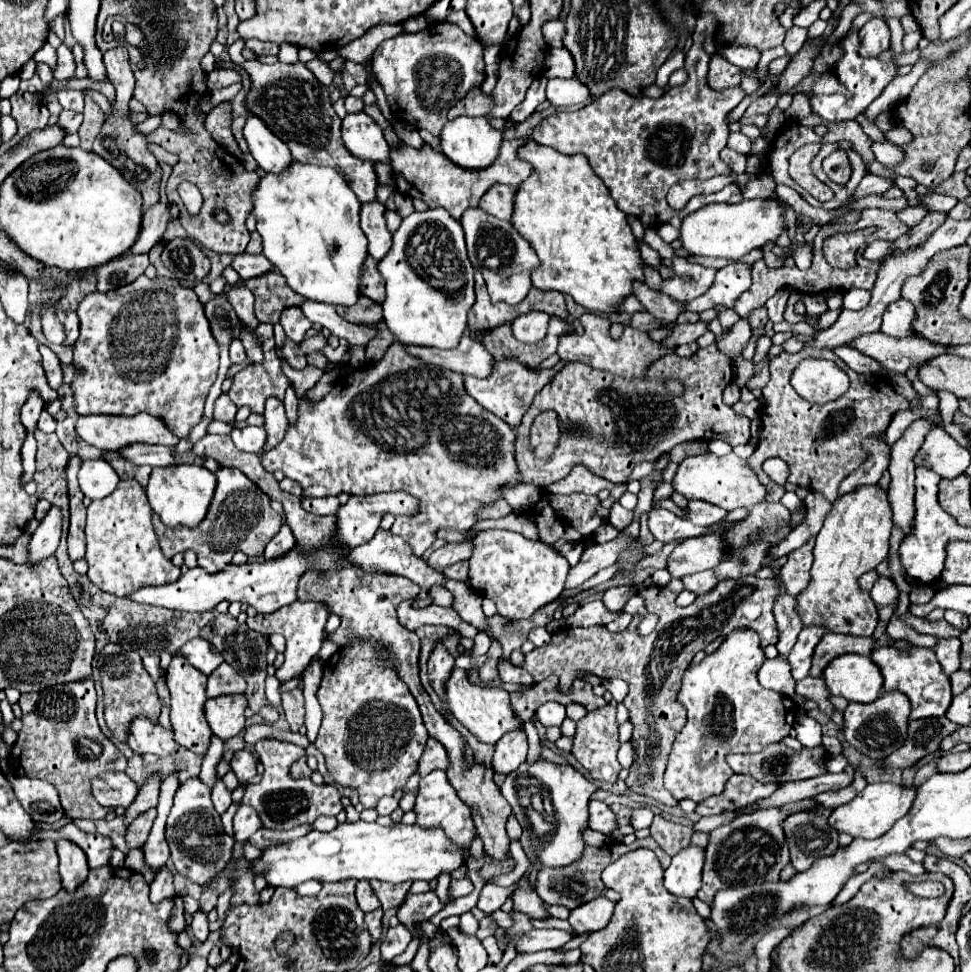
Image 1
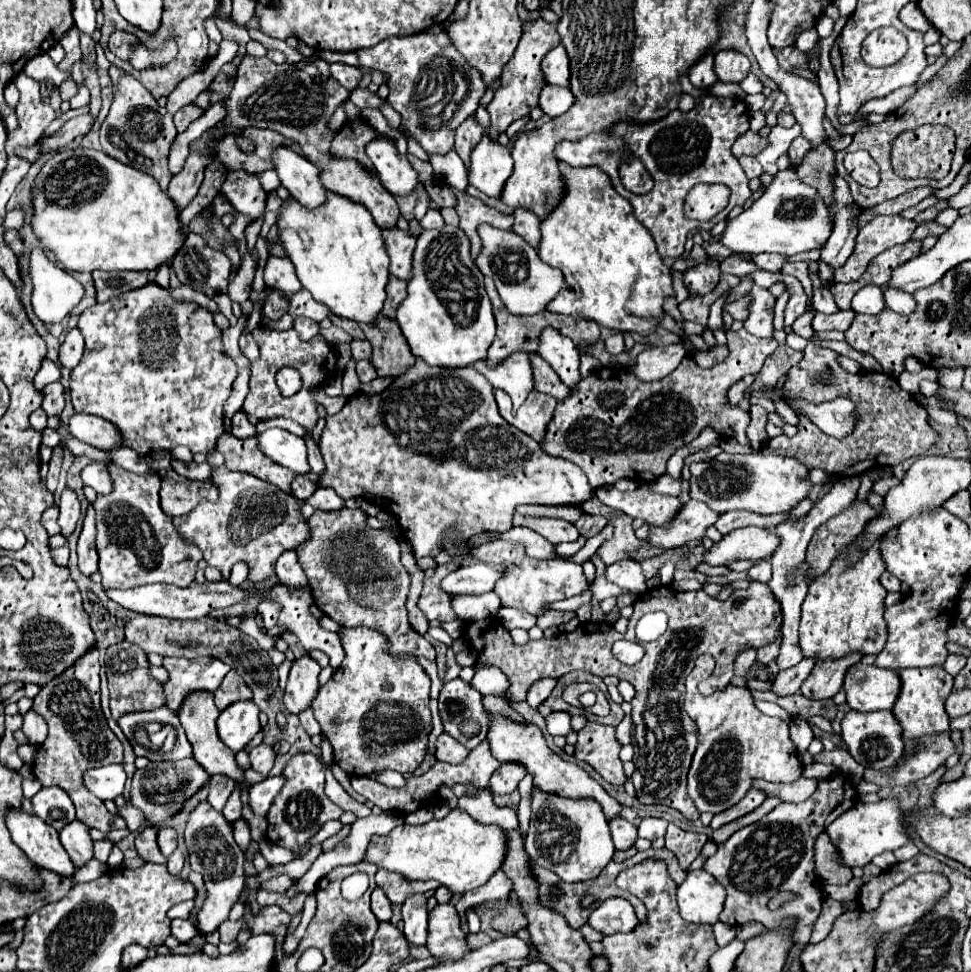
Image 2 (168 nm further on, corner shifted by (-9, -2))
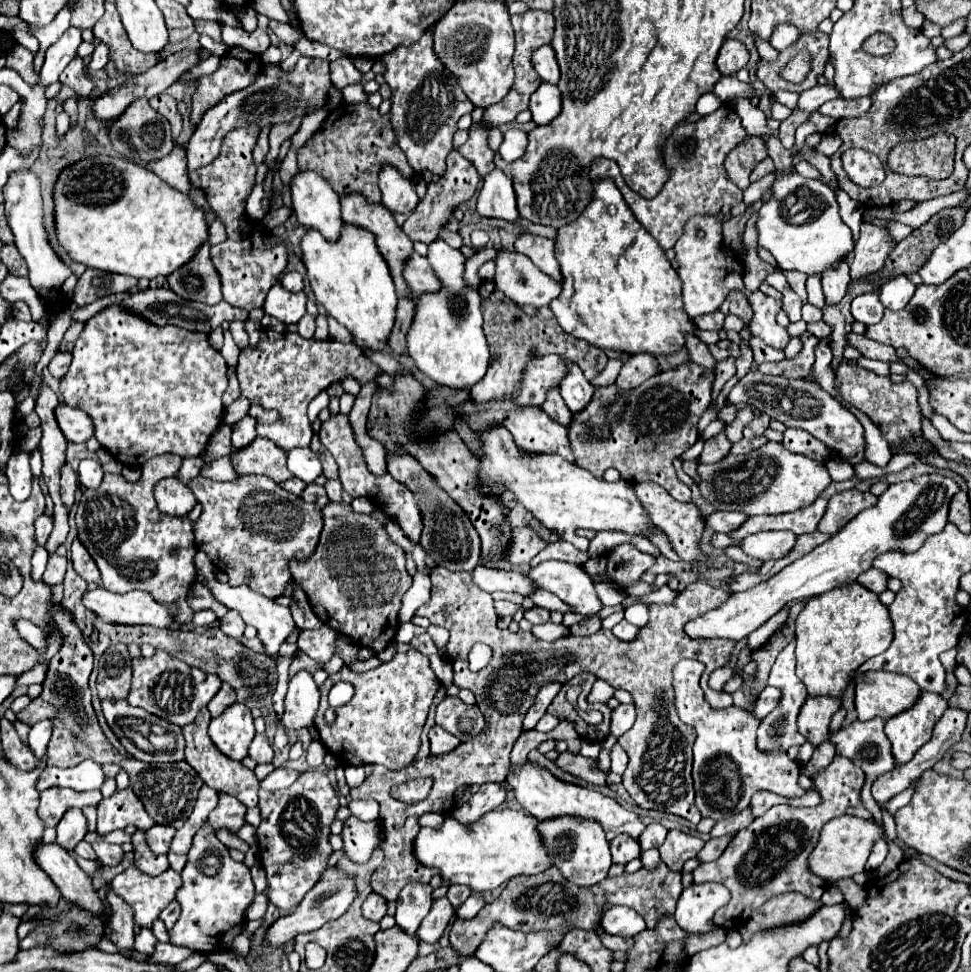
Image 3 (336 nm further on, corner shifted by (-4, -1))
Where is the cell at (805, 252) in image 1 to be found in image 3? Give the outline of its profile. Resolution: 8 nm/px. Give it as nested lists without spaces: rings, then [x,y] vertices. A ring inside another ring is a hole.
[[[806,302],[806,304],[802,306],[802,320],[804,320],[804,322],[816,322],[816,320],[822,320],[822,310],[816,308],[816,306],[812,306],[810,302]]]

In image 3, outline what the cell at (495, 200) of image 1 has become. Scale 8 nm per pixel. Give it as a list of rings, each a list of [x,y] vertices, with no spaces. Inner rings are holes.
[[[522,234],[516,240],[514,248],[526,254],[544,274],[548,274],[554,280],[560,280],[560,266],[554,258],[554,240],[534,234]]]

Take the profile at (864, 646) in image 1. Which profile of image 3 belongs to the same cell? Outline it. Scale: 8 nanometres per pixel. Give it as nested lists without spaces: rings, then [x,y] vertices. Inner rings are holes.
[[[810,698],[802,704],[802,710],[798,714],[798,730],[818,746],[828,738],[828,724],[830,716],[840,708],[838,698]]]

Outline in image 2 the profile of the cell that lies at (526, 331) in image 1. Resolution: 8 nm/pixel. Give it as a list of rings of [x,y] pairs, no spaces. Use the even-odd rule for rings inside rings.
[[[543,331],[539,341],[539,355],[555,369],[559,379],[571,389],[577,391],[577,383],[581,381],[579,371],[579,351],[571,343],[571,339],[559,335],[557,331]]]

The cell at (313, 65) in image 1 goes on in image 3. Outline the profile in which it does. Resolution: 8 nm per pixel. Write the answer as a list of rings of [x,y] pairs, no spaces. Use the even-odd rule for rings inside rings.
[[[340,58],[330,62],[330,78],[338,90],[344,90],[350,84],[358,84],[362,80],[362,72],[358,72],[350,58]]]

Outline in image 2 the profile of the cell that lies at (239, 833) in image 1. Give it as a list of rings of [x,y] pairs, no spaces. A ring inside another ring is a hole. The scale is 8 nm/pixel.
[[[277,775],[277,777],[269,777],[261,783],[255,783],[251,787],[251,793],[249,793],[249,801],[251,801],[251,809],[253,813],[259,813],[259,815],[265,815],[275,799],[275,795],[281,791],[281,787],[285,785],[283,783],[285,777],[283,775]]]

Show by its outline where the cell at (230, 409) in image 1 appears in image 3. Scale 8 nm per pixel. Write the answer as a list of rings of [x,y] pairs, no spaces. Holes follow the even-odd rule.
[[[244,416],[236,424],[232,424],[232,446],[244,448],[256,438],[256,420],[252,416]]]

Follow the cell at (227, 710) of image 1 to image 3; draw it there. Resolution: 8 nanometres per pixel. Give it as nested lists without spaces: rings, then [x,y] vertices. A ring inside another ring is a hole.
[[[238,702],[228,706],[218,718],[212,718],[208,734],[220,752],[232,760],[242,760],[254,738],[254,718],[250,708]]]

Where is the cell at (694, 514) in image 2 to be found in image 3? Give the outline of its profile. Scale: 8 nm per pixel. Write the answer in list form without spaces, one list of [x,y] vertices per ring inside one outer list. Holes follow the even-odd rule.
[[[712,512],[704,516],[704,526],[712,528],[716,532],[732,532],[746,520],[746,514],[742,512]]]

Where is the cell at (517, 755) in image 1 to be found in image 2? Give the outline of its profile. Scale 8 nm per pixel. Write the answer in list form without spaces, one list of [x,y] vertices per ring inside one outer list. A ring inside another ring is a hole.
[[[503,763],[495,775],[489,781],[489,791],[491,795],[509,795],[517,789],[519,781],[525,777],[523,767],[519,767],[517,763]]]

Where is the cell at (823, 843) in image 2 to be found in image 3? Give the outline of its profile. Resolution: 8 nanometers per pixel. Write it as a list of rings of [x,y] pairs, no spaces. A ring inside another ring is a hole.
[[[840,878],[838,882],[832,882],[834,886],[838,886],[844,894],[844,900],[850,904],[850,908],[860,908],[864,898],[866,898],[866,892],[864,892],[864,886],[858,886],[852,878]]]

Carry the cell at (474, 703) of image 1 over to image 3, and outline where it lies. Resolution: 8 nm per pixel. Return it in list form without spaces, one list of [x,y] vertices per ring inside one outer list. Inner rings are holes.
[[[526,760],[522,766],[518,766],[518,770],[514,770],[514,766],[510,764],[506,784],[514,790],[514,796],[522,804],[522,808],[536,818],[556,818],[556,816],[564,816],[564,814],[578,816],[578,818],[592,818],[602,824],[608,840],[612,840],[618,834],[630,834],[632,838],[638,838],[644,830],[644,824],[636,812],[622,808],[616,800],[612,800],[600,792],[564,782],[564,780],[556,778],[548,768],[534,764],[530,760]]]

